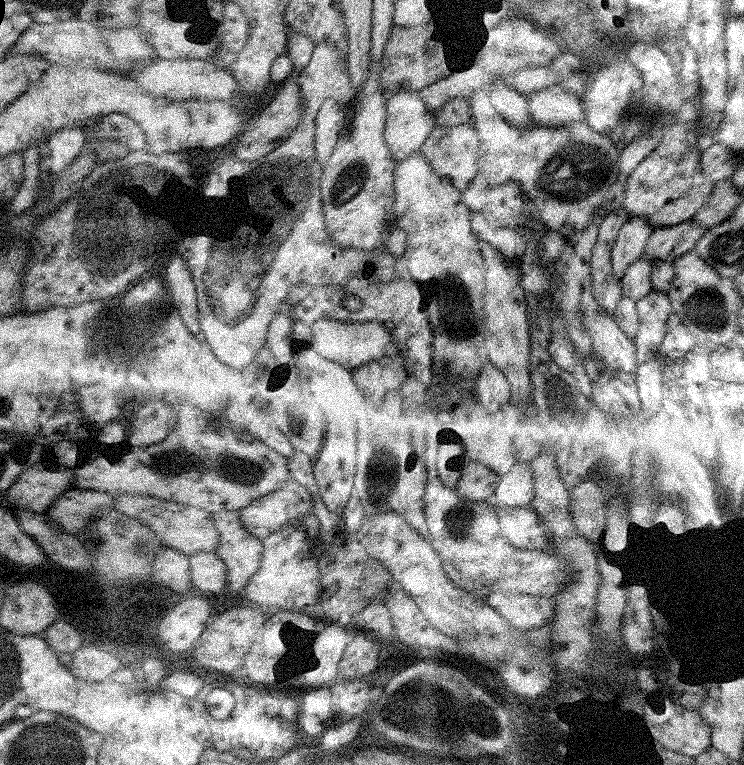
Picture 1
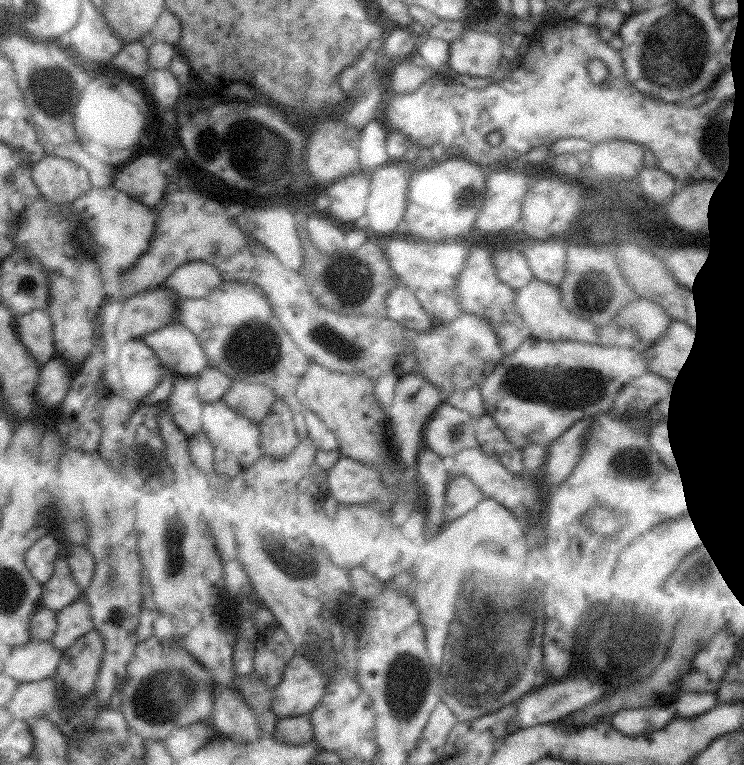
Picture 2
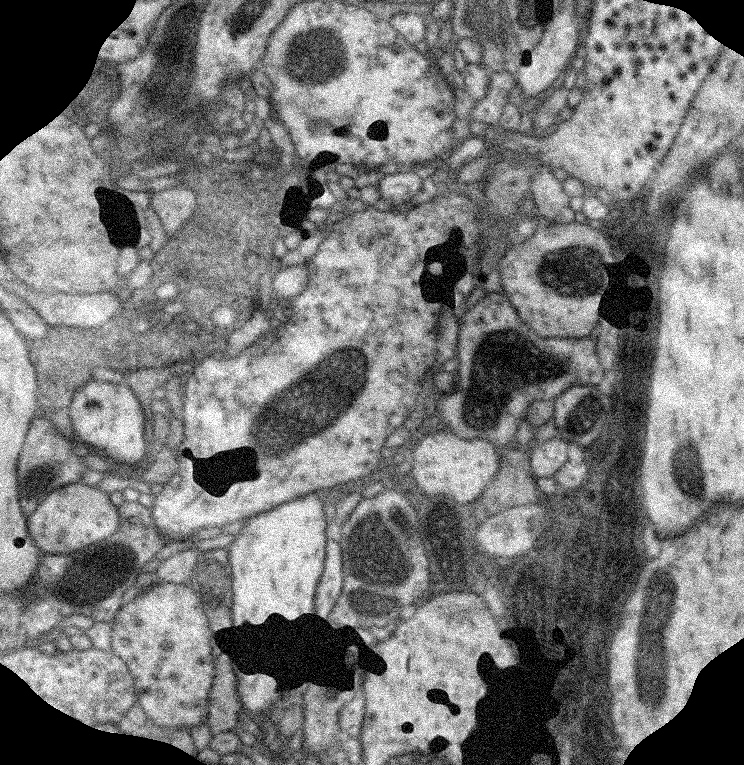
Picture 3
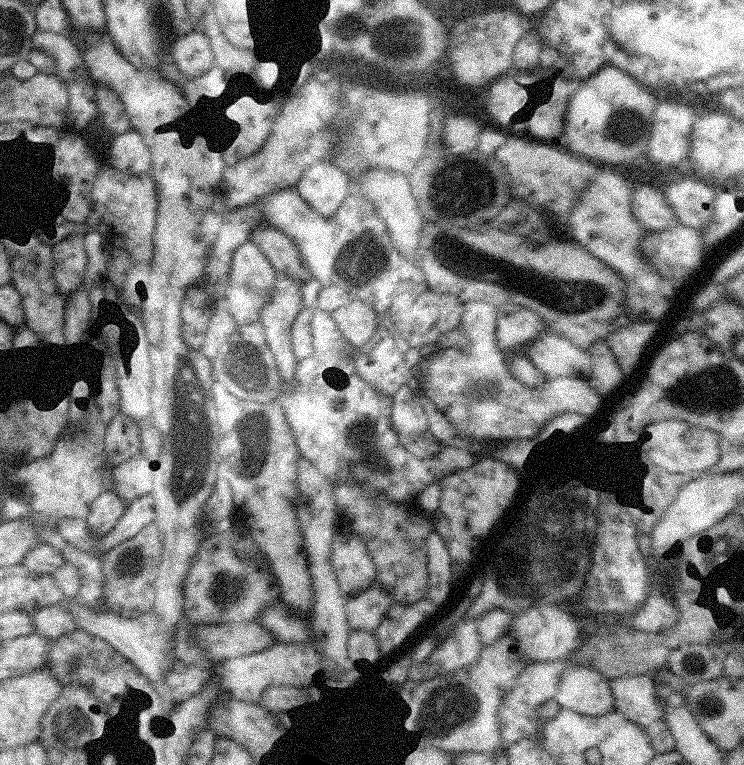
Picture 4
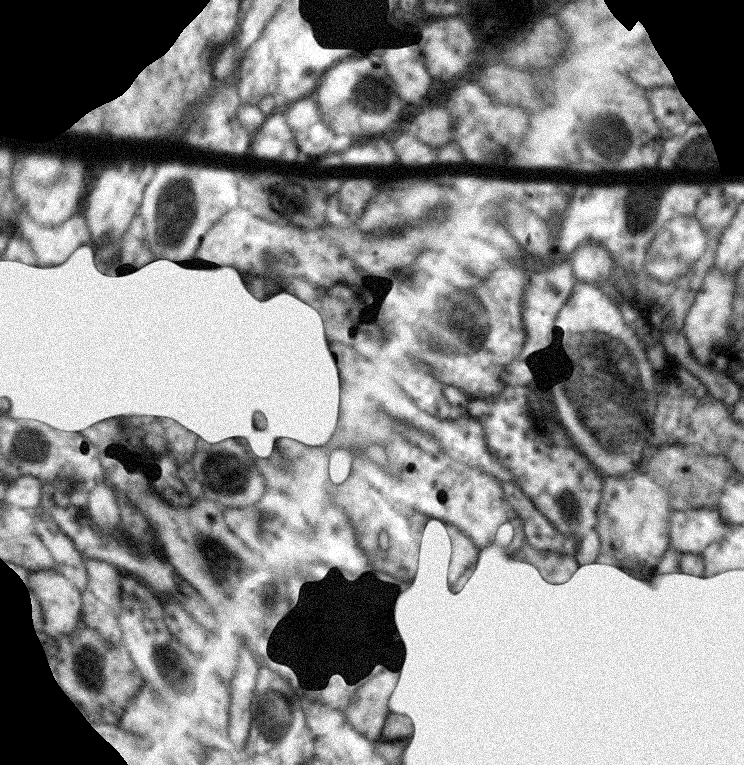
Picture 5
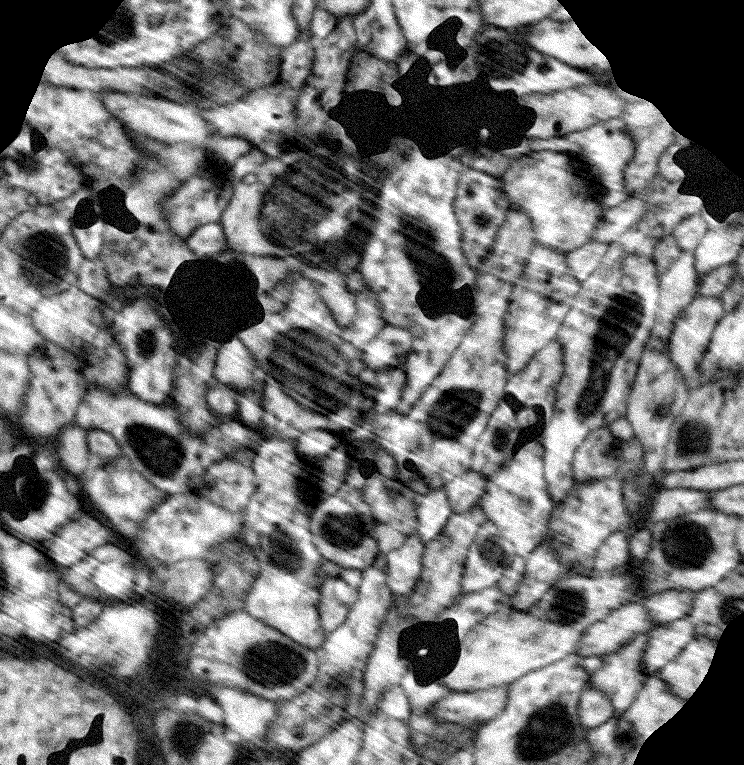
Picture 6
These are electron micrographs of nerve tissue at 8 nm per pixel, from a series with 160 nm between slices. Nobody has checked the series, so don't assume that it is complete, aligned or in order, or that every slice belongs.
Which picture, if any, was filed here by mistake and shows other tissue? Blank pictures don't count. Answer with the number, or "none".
3

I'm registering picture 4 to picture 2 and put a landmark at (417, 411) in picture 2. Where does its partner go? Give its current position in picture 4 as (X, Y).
(532, 334)

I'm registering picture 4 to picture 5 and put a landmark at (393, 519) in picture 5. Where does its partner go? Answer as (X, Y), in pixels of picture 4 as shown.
(315, 503)

